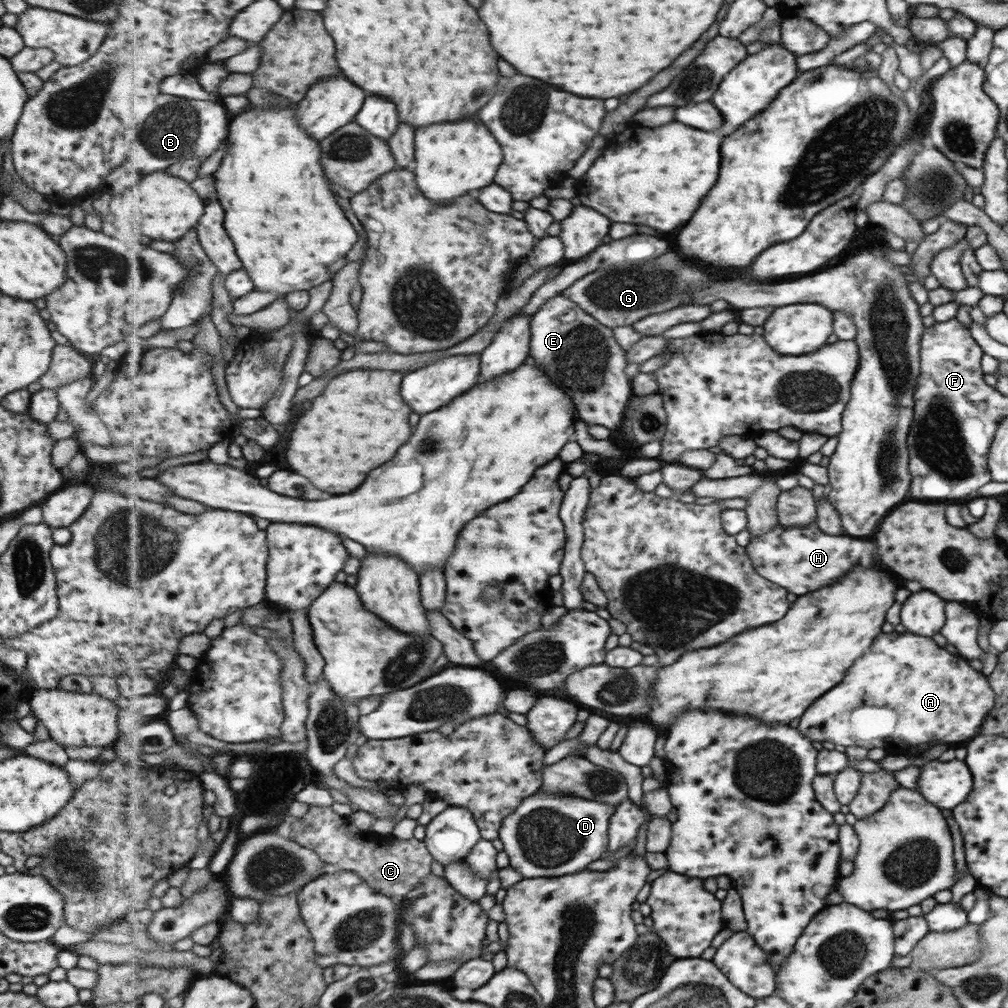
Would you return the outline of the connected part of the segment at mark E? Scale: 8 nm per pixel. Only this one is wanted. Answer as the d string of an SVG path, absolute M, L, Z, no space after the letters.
M561 294L550 298L532 316L531 356L547 374L565 386L573 396L581 418L589 424L621 430L627 404L633 400L631 379L627 378L627 353L613 336L612 328L599 322L573 299Z

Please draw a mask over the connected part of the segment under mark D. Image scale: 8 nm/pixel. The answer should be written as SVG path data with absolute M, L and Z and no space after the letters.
M537 791L505 818L499 839L509 856L509 865L525 879L580 873L608 851L610 822L615 813L616 806L604 802Z

